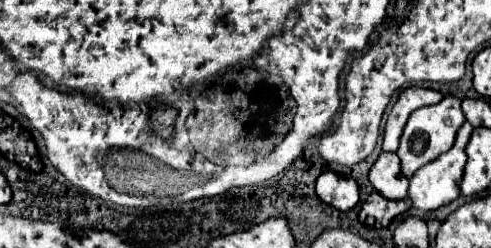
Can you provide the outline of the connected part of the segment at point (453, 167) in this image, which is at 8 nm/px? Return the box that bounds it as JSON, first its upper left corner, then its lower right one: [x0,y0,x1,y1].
[409,122,473,210]

